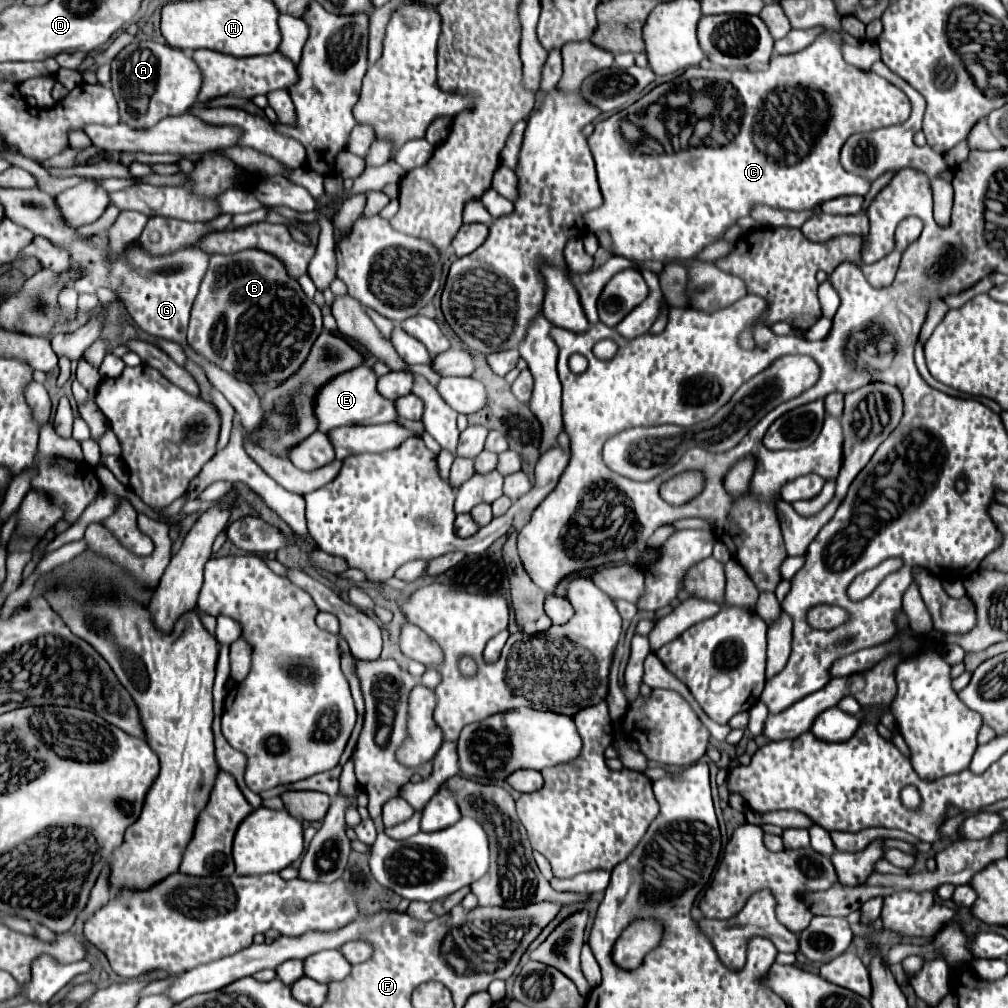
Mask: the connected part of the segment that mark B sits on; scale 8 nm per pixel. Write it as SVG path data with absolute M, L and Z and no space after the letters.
M242 250L230 256L210 256L210 266L194 300L188 328L188 344L196 354L202 354L202 358L208 362L214 362L218 368L248 384L254 384L264 376L266 384L278 384L290 378L298 366L302 366L302 360L306 360L306 354L310 354L310 346L320 332L320 308L310 298L306 298L300 284L288 276L284 264L278 262L278 258L262 250Z

